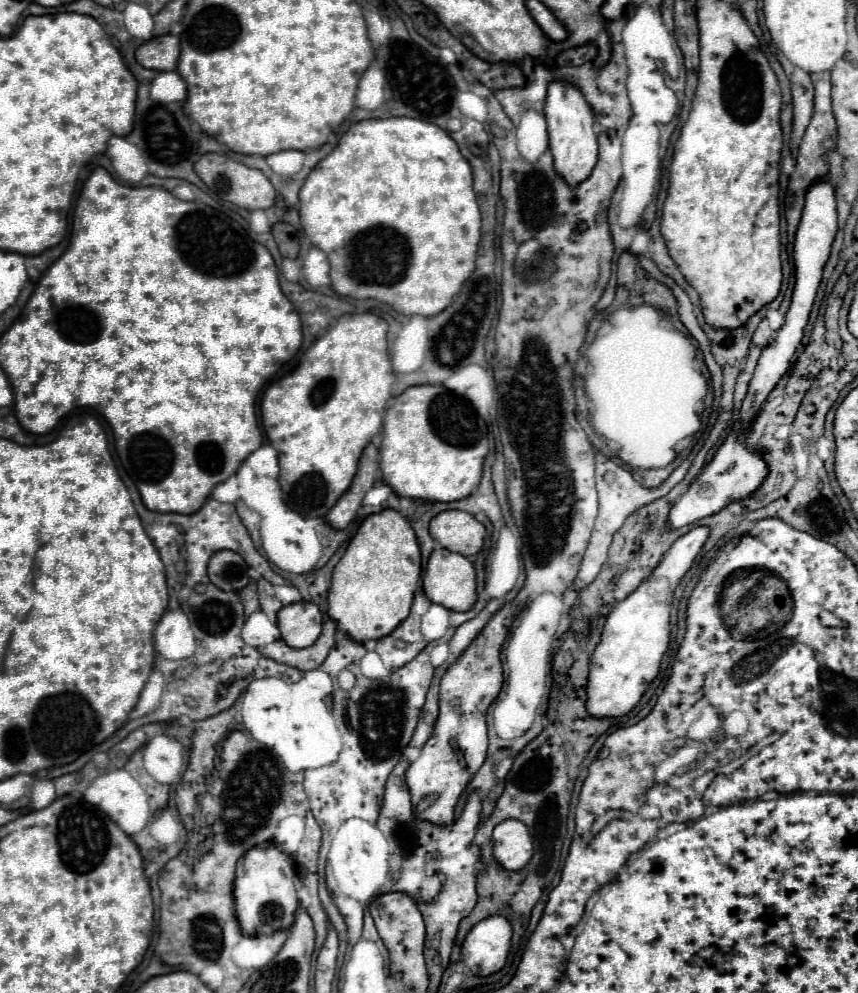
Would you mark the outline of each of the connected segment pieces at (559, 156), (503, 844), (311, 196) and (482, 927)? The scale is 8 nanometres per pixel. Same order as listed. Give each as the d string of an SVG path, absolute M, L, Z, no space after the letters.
M551 81L547 89L547 99L543 107L549 131L549 149L555 159L555 171L569 183L577 185L589 177L597 163L597 135L595 135L595 115L591 105L585 101L583 93L571 83Z
M507 819L493 829L493 855L509 871L523 869L533 855L533 841L521 821Z
M389 117L389 119L365 119L355 123L339 141L339 145L323 159L319 165L309 173L305 179L305 185L299 193L301 207L301 225L309 241L327 253L331 261L331 285L335 293L351 297L351 299L377 299L381 303L391 305L401 315L437 315L441 313L457 295L461 285L469 279L469 275L475 271L475 259L477 259L477 245L481 237L481 215L477 205L477 195L473 191L473 177L471 177L471 165L461 155L457 143L437 127L435 123L413 119L413 117Z
M491 915L475 923L461 945L463 963L475 975L491 975L499 971L511 949L511 935L511 923L503 915Z

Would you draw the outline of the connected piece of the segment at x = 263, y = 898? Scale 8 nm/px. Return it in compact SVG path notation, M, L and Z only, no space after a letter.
M253 847L249 849L239 861L237 861L237 873L233 883L233 895L235 895L235 911L237 919L241 923L241 929L247 935L261 935L261 933L275 933L279 929L289 929L295 921L295 909L297 909L297 895L295 895L295 865L289 861L289 855L275 849L275 847Z

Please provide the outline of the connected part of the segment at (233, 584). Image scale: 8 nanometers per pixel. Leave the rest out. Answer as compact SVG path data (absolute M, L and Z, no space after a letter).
M217 551L209 561L209 579L223 591L239 591L247 587L247 563L235 551Z

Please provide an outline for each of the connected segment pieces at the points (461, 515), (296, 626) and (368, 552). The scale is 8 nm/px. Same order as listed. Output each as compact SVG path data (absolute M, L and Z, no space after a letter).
M443 511L431 519L431 537L441 547L461 553L465 557L477 555L483 547L485 527L465 511Z
M297 601L277 613L277 625L287 645L303 649L313 645L321 633L321 611L311 601Z
M393 509L369 515L333 569L327 615L353 641L377 641L407 619L419 579L421 553L409 521Z

